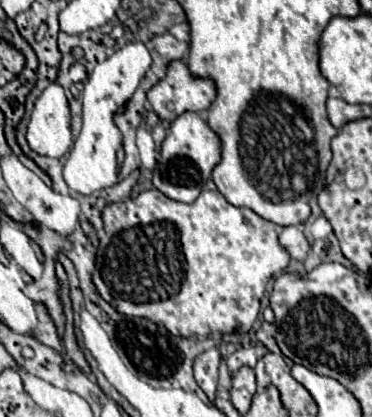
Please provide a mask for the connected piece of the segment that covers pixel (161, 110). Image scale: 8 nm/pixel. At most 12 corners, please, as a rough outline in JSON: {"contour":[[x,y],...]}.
{"contour":[[184,60],[148,90],[152,110],[172,122],[182,112],[208,110],[210,78],[192,76]]}

